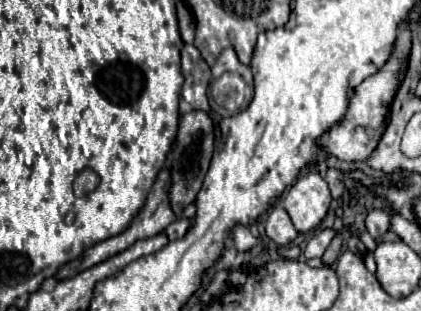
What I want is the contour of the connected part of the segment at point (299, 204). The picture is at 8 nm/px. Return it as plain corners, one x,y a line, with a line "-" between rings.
309,172
297,178
297,182
283,198
283,208
301,234
313,230
325,218
329,206
331,194
327,182
319,176
319,172

